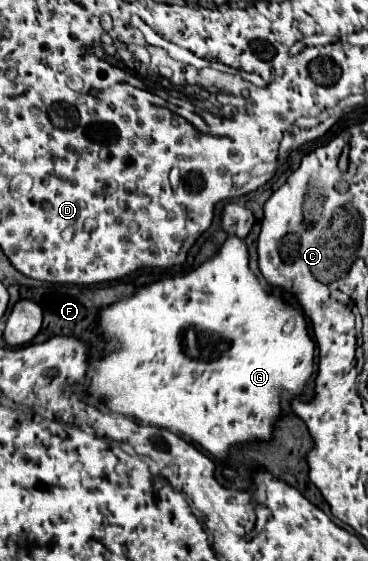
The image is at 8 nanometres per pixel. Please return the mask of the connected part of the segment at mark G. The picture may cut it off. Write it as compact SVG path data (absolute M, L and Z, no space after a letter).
M229 236L225 240L225 244L219 248L219 252L211 260L201 264L197 270L193 270L193 272L189 272L189 274L185 274L181 278L163 278L153 286L143 286L131 298L119 300L113 306L103 308L101 314L99 314L99 330L103 332L103 336L105 336L105 340L109 344L119 344L119 348L109 348L105 352L105 356L101 358L97 370L91 374L89 392L95 398L105 398L107 406L113 412L133 416L133 418L137 418L137 420L141 420L145 424L153 424L153 426L167 428L167 430L179 432L183 436L189 436L191 440L201 444L205 450L209 450L217 458L225 458L233 444L251 442L251 440L269 440L271 430L273 430L273 422L279 418L279 412L281 412L281 396L285 392L289 396L299 396L303 392L309 376L313 374L315 344L313 344L313 340L311 340L311 336L307 332L303 312L299 308L283 302L277 290L269 292L265 286L261 286L255 280L253 272L249 270L247 244L237 236Z

